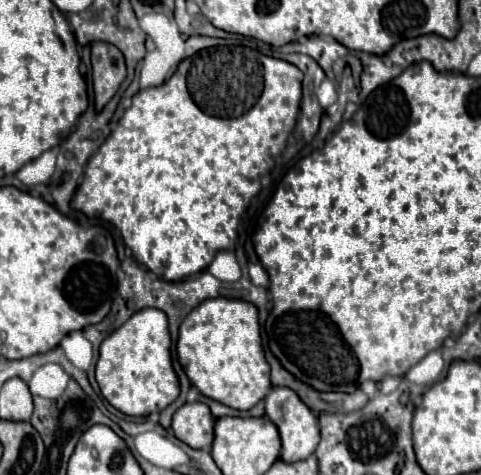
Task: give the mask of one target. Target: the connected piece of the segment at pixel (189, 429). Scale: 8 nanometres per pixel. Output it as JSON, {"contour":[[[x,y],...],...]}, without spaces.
{"contour":[[[202,402],[184,404],[172,418],[174,436],[194,450],[210,450],[214,438],[214,420],[210,408]]]}

